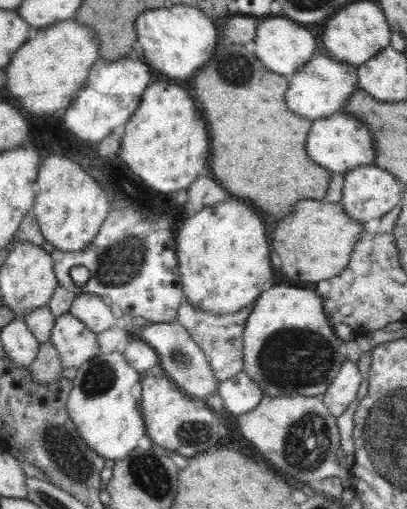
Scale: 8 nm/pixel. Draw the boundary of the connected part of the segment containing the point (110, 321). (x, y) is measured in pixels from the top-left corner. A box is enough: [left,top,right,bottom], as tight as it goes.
[69,293,116,334]

